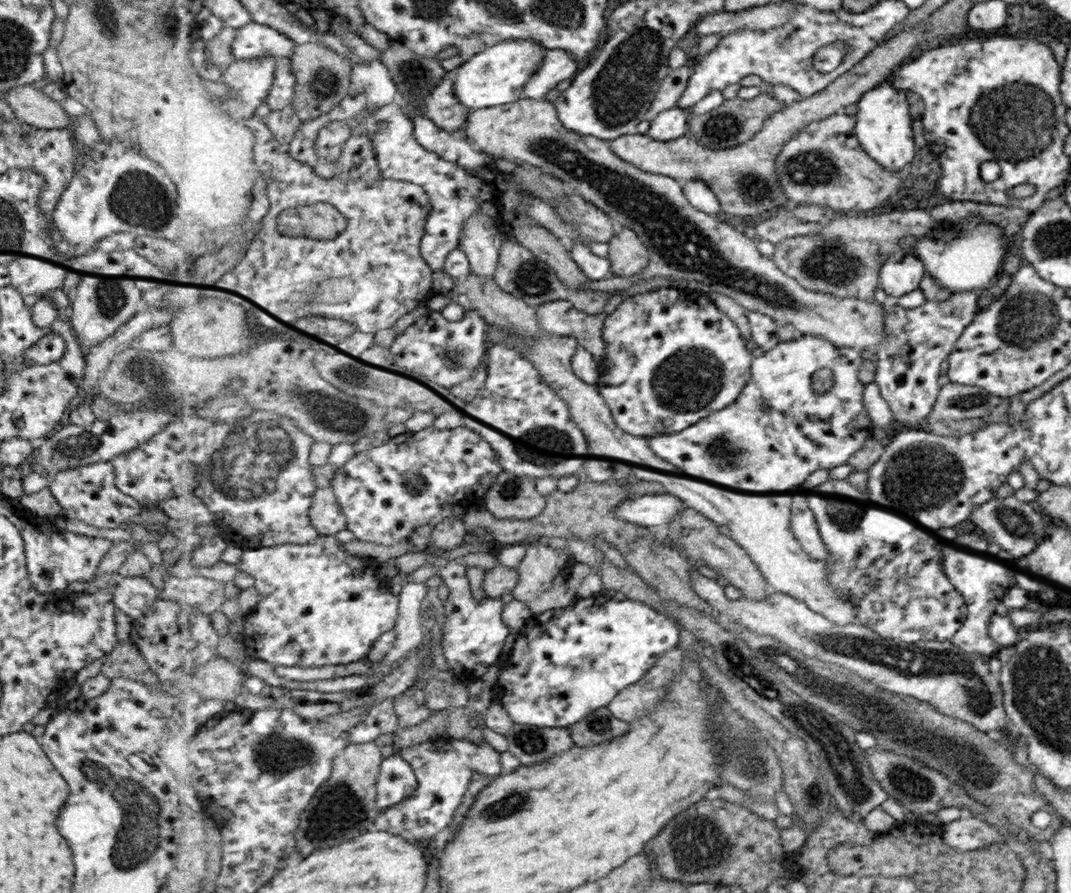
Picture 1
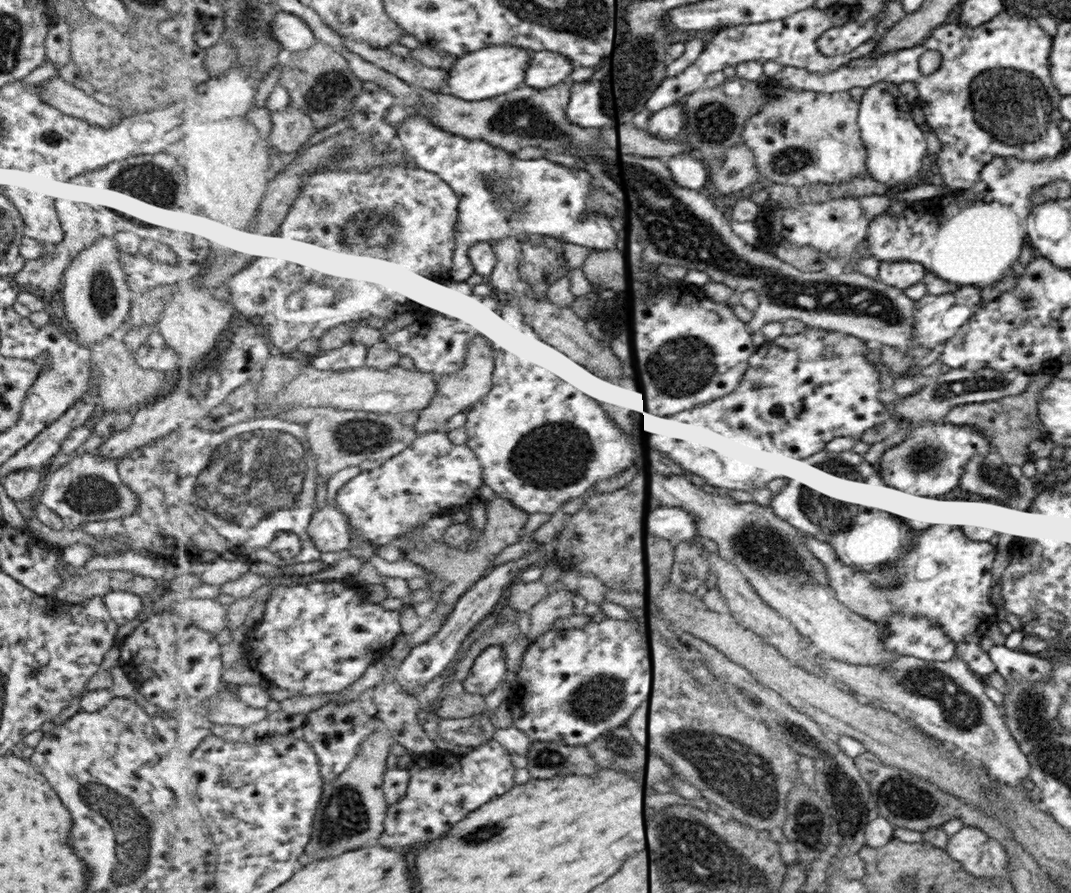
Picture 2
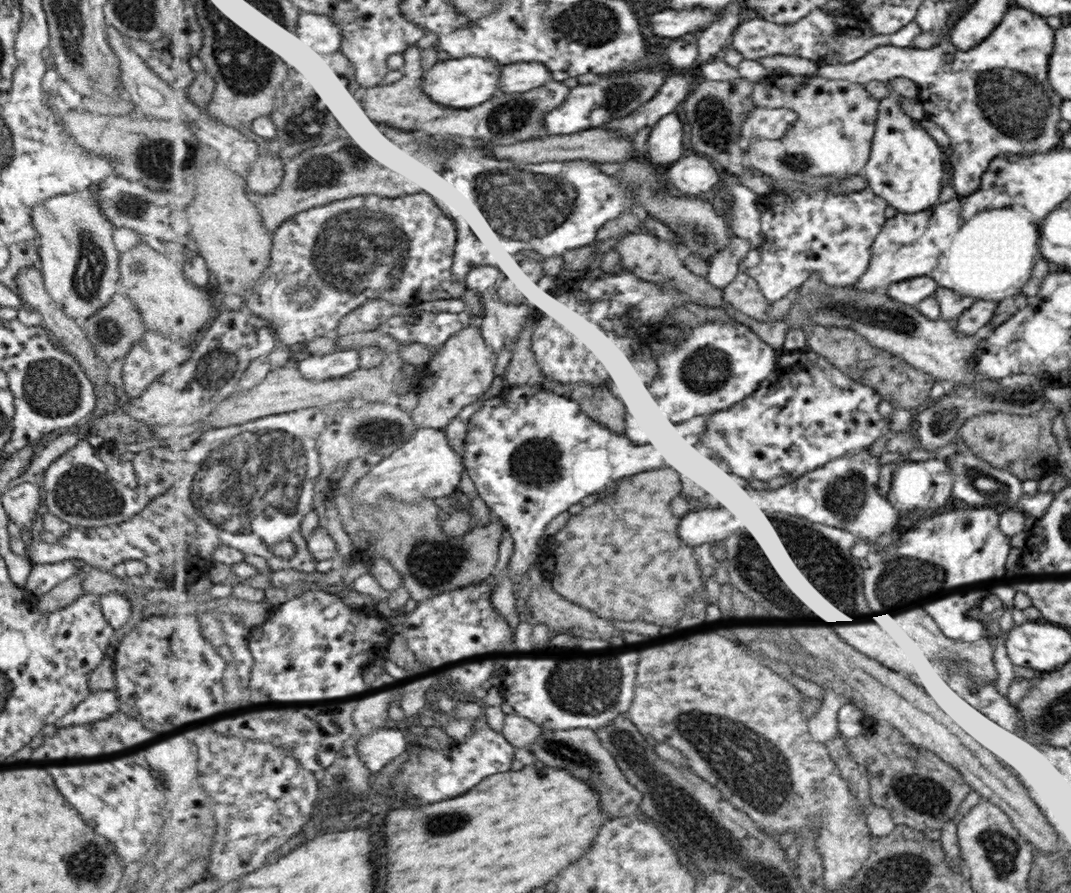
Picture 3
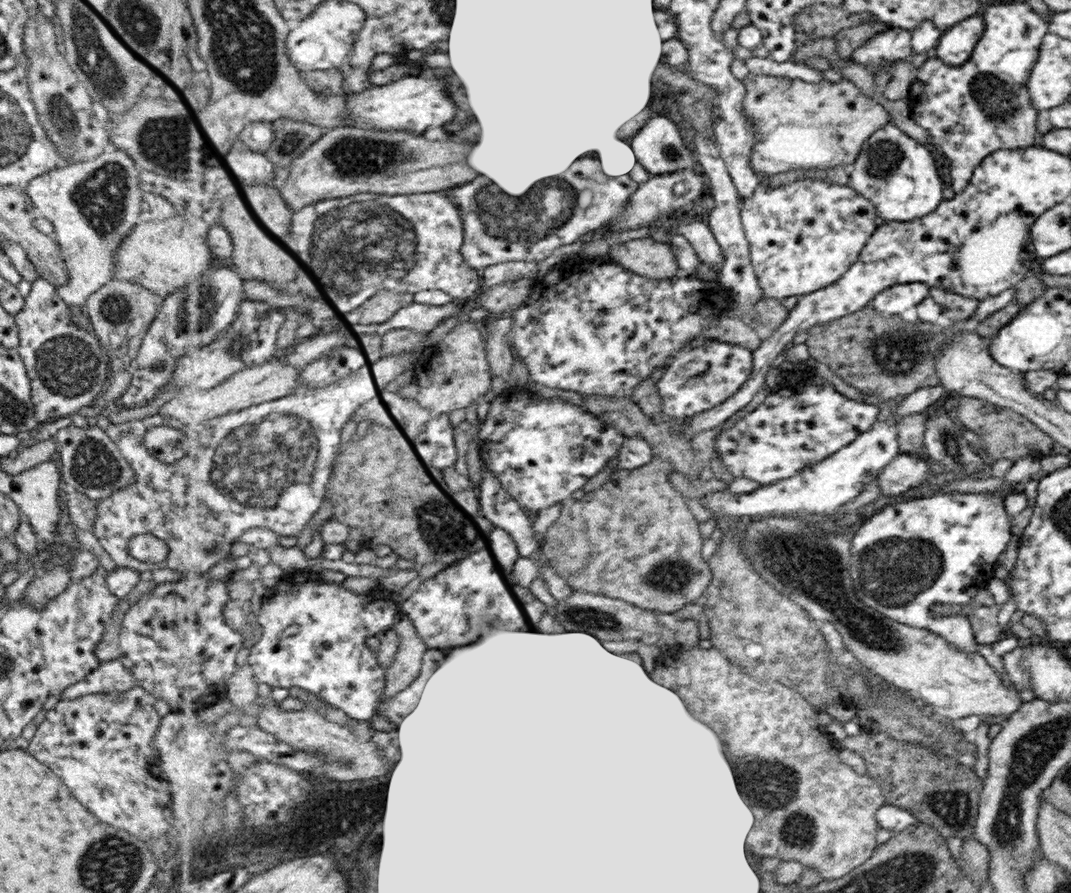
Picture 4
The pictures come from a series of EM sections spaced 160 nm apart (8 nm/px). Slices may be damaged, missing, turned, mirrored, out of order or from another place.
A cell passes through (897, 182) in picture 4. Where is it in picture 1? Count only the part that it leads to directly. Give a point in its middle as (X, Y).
(883, 124)

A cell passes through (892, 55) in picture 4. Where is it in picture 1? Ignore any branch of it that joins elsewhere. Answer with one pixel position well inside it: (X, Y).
(786, 54)

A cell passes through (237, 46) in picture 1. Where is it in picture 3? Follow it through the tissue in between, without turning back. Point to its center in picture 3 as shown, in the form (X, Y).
(320, 35)

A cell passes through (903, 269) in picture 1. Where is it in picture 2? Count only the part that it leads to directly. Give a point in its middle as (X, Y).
(902, 275)

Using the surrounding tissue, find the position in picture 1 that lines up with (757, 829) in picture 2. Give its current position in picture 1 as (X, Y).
(767, 816)

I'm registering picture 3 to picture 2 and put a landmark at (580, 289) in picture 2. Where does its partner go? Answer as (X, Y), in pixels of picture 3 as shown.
(571, 295)

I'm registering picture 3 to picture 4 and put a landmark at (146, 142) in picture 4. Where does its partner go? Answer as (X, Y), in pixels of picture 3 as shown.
(130, 158)

